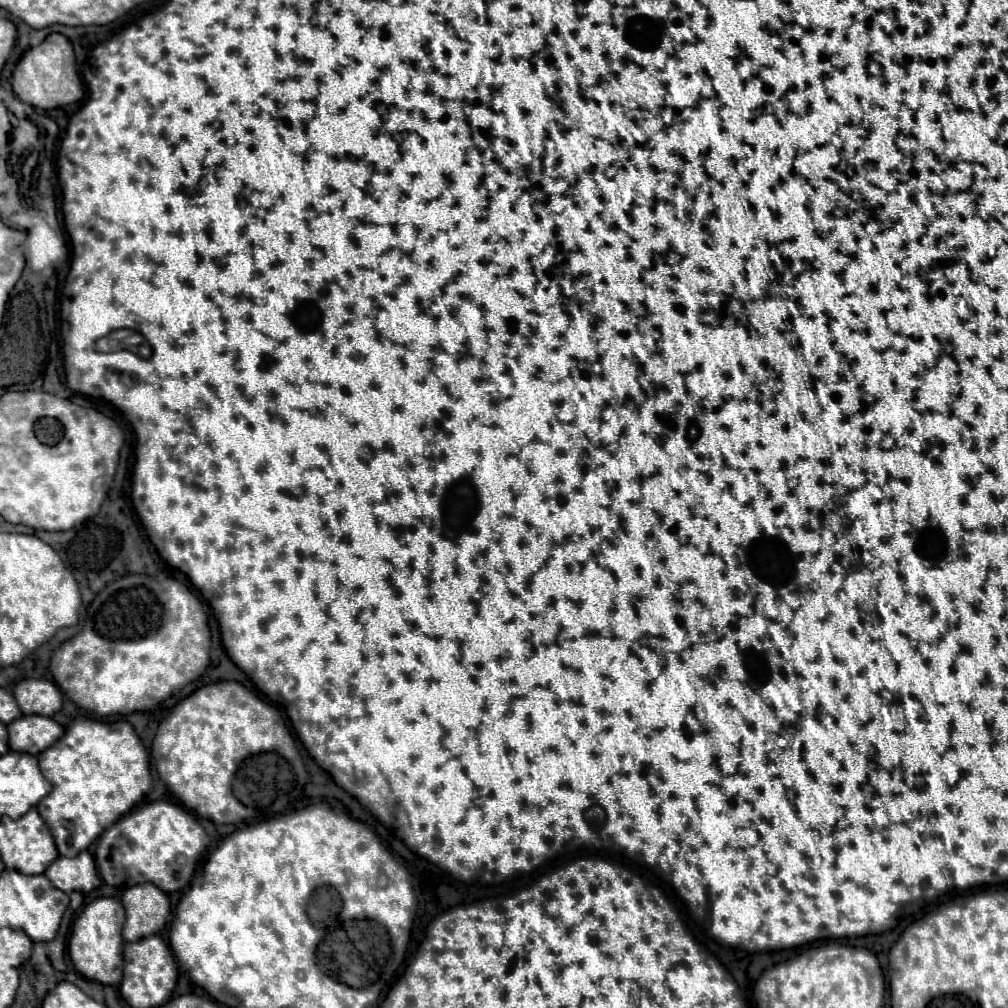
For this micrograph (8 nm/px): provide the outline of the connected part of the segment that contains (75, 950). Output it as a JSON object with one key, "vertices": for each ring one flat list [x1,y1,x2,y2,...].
{"vertices":[[97,898,83,908,69,940,69,958,79,974,107,986,119,986,119,978,123,978,123,922,123,906,115,898]]}

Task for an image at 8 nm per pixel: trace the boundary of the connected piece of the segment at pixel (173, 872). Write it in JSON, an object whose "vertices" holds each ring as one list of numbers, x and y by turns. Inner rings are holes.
{"vertices":[[151,802,131,810,107,828,95,848,95,862,103,880,111,886,127,888,151,882,163,892,175,892,189,884,195,864,205,852,207,834,189,810,177,802]]}

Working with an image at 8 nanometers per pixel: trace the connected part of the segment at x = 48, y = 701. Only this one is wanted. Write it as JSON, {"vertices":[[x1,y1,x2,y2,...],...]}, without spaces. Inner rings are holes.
{"vertices":[[35,678,21,680,15,686,13,694,23,714,39,714,39,716,51,716,59,712,63,700,61,690,53,682]]}

